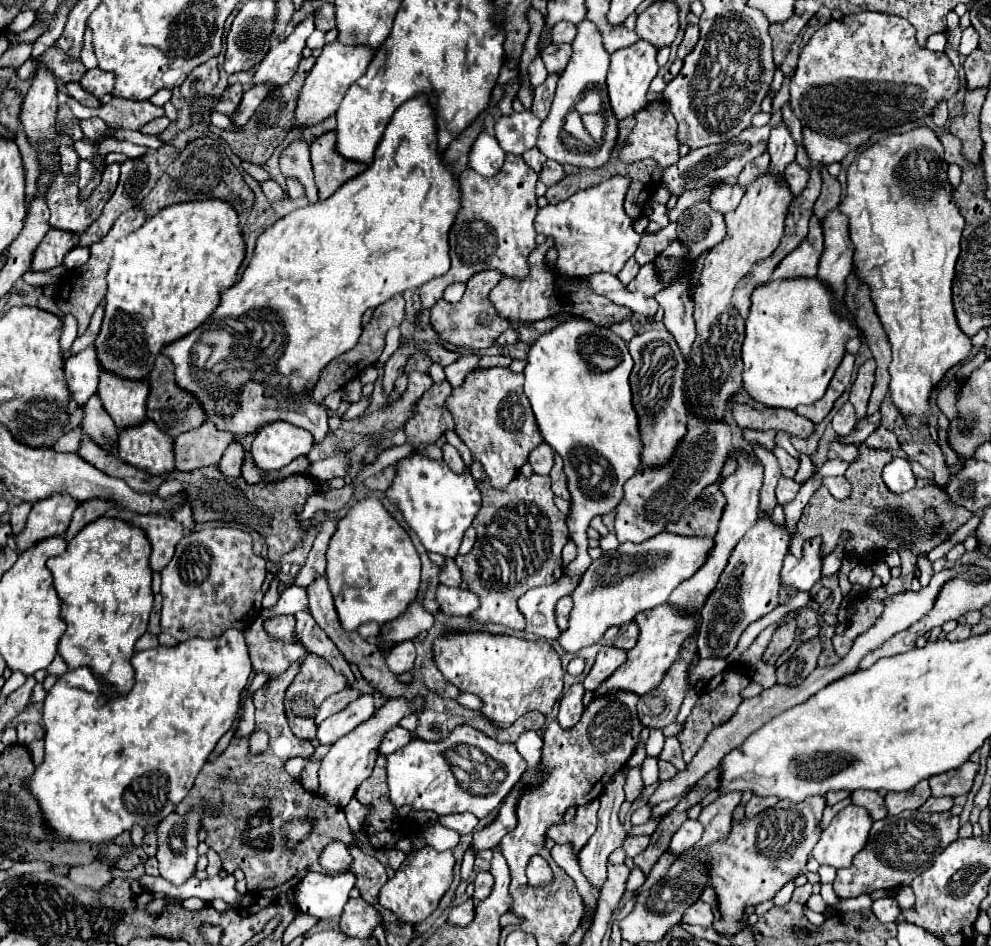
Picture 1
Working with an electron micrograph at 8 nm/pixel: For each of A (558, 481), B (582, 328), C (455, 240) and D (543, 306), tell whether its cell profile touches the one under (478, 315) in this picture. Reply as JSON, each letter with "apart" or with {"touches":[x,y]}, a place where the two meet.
{"A":"apart","B":{"touches":[549,329]},"C":{"touches":[484,270]},"D":{"touches":[516,320]}}

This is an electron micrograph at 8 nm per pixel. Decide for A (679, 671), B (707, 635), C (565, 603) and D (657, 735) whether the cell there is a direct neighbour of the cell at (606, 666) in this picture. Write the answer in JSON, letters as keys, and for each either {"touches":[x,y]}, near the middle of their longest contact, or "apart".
{"A":"apart","B":"apart","C":"apart","D":"apart"}

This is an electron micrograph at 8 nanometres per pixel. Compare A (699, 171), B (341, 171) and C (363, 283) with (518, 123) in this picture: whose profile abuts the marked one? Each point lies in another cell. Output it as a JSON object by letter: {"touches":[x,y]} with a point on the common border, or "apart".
{"A":"apart","B":"apart","C":"apart"}

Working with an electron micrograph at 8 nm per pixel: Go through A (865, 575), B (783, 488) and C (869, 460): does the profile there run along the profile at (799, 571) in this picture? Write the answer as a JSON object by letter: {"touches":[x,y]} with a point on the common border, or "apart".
{"A":"apart","B":"apart","C":{"touches":[802,548]}}

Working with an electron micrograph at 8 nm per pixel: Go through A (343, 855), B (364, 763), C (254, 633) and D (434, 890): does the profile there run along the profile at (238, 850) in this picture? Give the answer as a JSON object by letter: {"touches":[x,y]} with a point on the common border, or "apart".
{"A":{"touches":[326,846]},"B":{"touches":[326,801]},"C":{"touches":[287,667]},"D":{"touches":[379,891]}}

